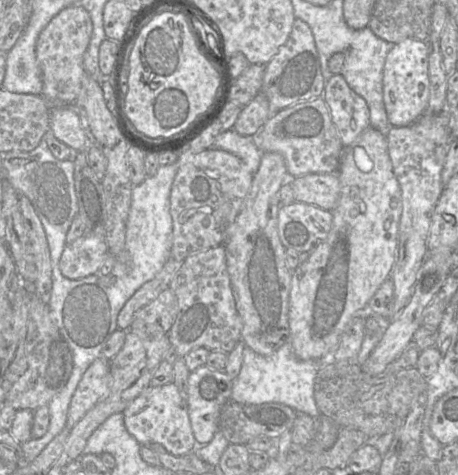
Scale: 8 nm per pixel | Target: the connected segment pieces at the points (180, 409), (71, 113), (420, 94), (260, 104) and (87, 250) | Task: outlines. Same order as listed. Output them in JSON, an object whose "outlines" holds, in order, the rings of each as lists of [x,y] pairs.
{"outlines":[[[[171,382],[163,386],[146,387],[123,411],[127,431],[141,444],[158,443],[174,456],[194,451],[194,438],[188,405],[184,395]]],[[[74,107],[51,108],[50,128],[58,140],[75,151],[86,150],[89,147],[79,112]]],[[[407,38],[394,44],[383,69],[383,101],[391,127],[408,126],[427,112],[429,80],[429,42]]],[[[259,92],[257,96],[241,110],[233,129],[244,136],[256,135],[270,118],[267,97]]],[[[85,233],[74,242],[66,244],[60,258],[61,273],[71,280],[93,275],[102,265],[107,253],[104,235]]]]}

